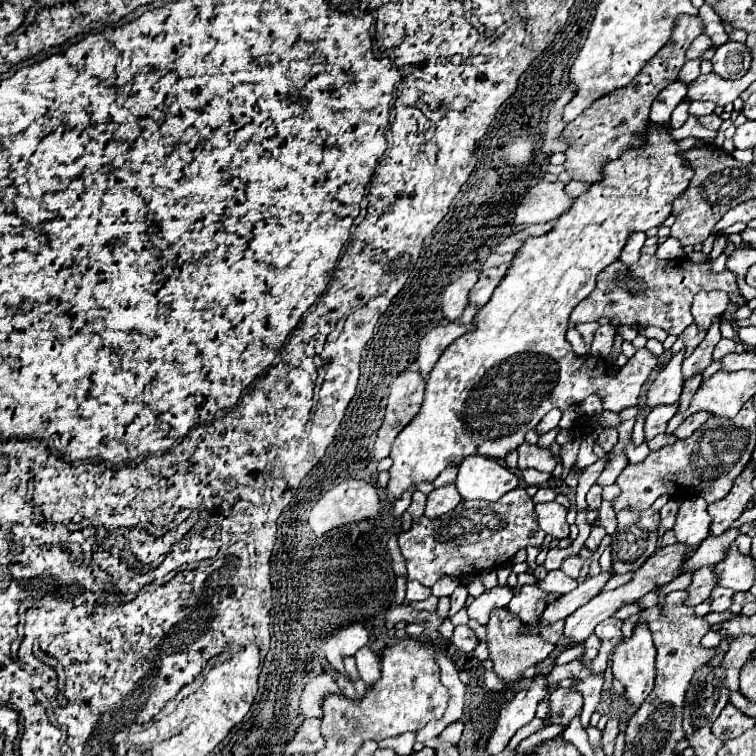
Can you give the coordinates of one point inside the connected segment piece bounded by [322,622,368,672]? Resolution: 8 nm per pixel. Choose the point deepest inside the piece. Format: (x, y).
(346, 642)

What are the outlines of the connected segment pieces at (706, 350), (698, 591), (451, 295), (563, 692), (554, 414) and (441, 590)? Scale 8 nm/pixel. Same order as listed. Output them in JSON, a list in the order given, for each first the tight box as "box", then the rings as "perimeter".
[{"box":[682,316,722,378],"perimeter":[[[716,316],[716,320],[712,320],[712,326],[710,326],[706,338],[704,338],[704,340],[698,344],[698,348],[684,360],[684,364],[682,364],[684,378],[690,378],[692,374],[702,372],[704,368],[710,366],[710,362],[712,362],[712,350],[714,350],[714,346],[718,344],[718,340],[722,338],[722,334],[720,334],[720,320],[722,320],[720,316]]]},{"box":[686,566,718,606],"perimeter":[[[704,566],[704,568],[696,570],[694,576],[692,576],[692,584],[686,590],[690,594],[688,604],[698,606],[698,604],[706,602],[710,598],[710,594],[712,594],[716,582],[718,580],[716,580],[716,574],[714,574],[714,568],[712,566]]]},{"box":[442,272,480,322],"perimeter":[[[466,272],[456,282],[452,282],[448,286],[448,290],[444,292],[442,312],[450,322],[454,322],[454,320],[458,320],[462,316],[464,308],[468,306],[468,292],[478,282],[478,276],[480,276],[478,272]]]},{"box":[550,688,582,724],"perimeter":[[[558,688],[550,694],[550,724],[570,724],[582,708],[582,696],[574,690]]]},{"box":[536,410,562,436],"perimeter":[[[550,410],[550,412],[542,418],[542,422],[536,426],[536,434],[542,436],[542,434],[550,432],[552,428],[556,428],[558,422],[560,422],[560,418],[562,418],[562,412],[560,412],[560,410]]]},{"box":[432,578,460,598],"perimeter":[[[442,578],[436,582],[436,586],[432,586],[432,594],[436,598],[442,598],[442,596],[450,596],[456,586],[460,586],[460,580],[450,580],[450,578]]]}]

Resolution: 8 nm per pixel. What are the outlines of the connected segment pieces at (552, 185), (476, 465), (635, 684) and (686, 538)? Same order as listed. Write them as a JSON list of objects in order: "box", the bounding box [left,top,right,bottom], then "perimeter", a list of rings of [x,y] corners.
[{"box":[514,180,570,232],"perimeter":[[[540,180],[536,186],[530,188],[530,192],[518,202],[516,216],[514,216],[514,228],[516,232],[524,230],[530,224],[544,224],[560,218],[564,212],[570,210],[570,198],[564,192],[566,184],[556,180],[556,182],[546,182]]]},{"box":[456,456,520,500],"perimeter":[[[468,456],[460,464],[456,488],[464,500],[500,500],[506,492],[520,486],[520,478],[500,466],[498,460],[484,456]]]},{"box":[612,624,656,708],"perimeter":[[[638,624],[632,638],[614,646],[612,672],[626,686],[628,702],[638,708],[652,692],[656,678],[656,648],[648,624]]]},{"box":[674,498,710,550],"perimeter":[[[686,498],[682,500],[674,524],[674,532],[678,542],[688,544],[692,550],[700,546],[700,542],[708,536],[710,530],[710,514],[706,510],[704,498]]]}]

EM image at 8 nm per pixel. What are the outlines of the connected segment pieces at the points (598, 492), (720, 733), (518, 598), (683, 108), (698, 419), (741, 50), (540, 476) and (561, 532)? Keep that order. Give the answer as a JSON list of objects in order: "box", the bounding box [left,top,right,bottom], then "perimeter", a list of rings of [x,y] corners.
[{"box":[586,484,602,508],"perimeter":[[[594,484],[586,496],[588,500],[588,508],[600,508],[600,502],[602,502],[602,486],[600,484]]]},{"box":[712,704,754,742],"perimeter":[[[728,704],[720,716],[716,718],[716,722],[712,724],[712,734],[716,738],[720,738],[722,742],[730,740],[730,738],[738,738],[742,736],[748,728],[752,728],[754,718],[746,716],[744,712],[740,712],[738,708],[734,708],[732,704]]]},{"box":[508,584,548,624],"perimeter":[[[532,584],[522,586],[520,594],[516,594],[510,600],[508,610],[516,614],[520,620],[524,620],[524,624],[538,624],[546,606],[548,606],[548,592],[538,588],[538,584]]]},{"box":[670,102,688,128],"perimeter":[[[680,102],[676,106],[676,110],[672,112],[672,122],[670,122],[670,128],[680,128],[686,120],[688,120],[688,102]]]},{"box":[674,412,712,438],"perimeter":[[[698,412],[698,414],[688,416],[688,418],[674,430],[674,436],[676,436],[676,438],[688,438],[688,436],[692,436],[692,432],[694,432],[700,424],[704,424],[710,416],[712,416],[712,414],[708,414],[708,412]]]},{"box":[712,42,750,80],"perimeter":[[[726,42],[720,46],[712,58],[714,72],[722,76],[724,80],[738,80],[742,78],[750,68],[750,54],[746,44],[738,42]]]},{"box":[522,468,552,486],"perimeter":[[[528,468],[528,470],[522,472],[522,480],[524,480],[528,486],[542,486],[542,484],[546,484],[550,478],[552,478],[552,474],[544,474],[544,472],[538,472],[538,470],[532,470],[532,468]]]},{"box":[536,502,570,540],"perimeter":[[[544,502],[544,504],[536,504],[536,520],[540,524],[540,528],[556,538],[556,540],[562,540],[562,538],[568,538],[570,534],[570,526],[566,522],[566,514],[568,510],[564,506],[560,506],[558,502]]]}]

